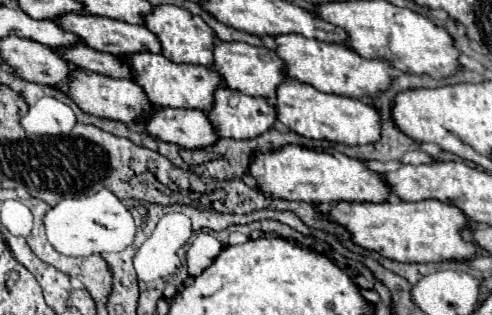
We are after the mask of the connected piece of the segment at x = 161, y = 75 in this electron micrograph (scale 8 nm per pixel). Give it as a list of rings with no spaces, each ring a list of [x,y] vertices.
[[[134,52],[134,54],[124,54],[124,60],[132,64],[132,72],[136,72],[136,84],[140,84],[144,92],[148,92],[148,100],[152,100],[152,104],[160,104],[168,108],[208,110],[212,106],[214,90],[222,84],[222,78],[212,68],[204,68],[196,64],[174,64],[166,60],[162,54]]]

